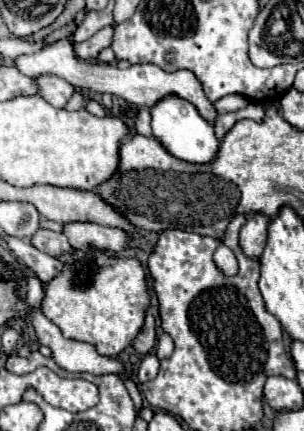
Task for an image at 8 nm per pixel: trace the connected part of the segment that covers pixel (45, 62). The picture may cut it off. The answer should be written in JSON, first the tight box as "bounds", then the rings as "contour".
{"bounds":[16,40,218,124],"contour":[[[58,40],[58,42],[42,48],[40,52],[30,54],[30,56],[18,56],[16,58],[16,68],[26,76],[54,74],[54,76],[60,76],[60,78],[64,78],[66,82],[70,82],[78,88],[90,88],[94,92],[108,92],[112,96],[118,96],[132,106],[152,108],[154,104],[164,100],[166,96],[178,96],[178,98],[184,98],[184,100],[192,102],[194,108],[200,112],[200,116],[204,120],[208,120],[210,124],[214,124],[216,116],[218,116],[214,104],[204,96],[202,84],[192,70],[182,68],[182,70],[166,72],[156,64],[132,64],[128,68],[118,68],[114,64],[92,64],[88,60],[78,60],[74,56],[70,40]]]}

